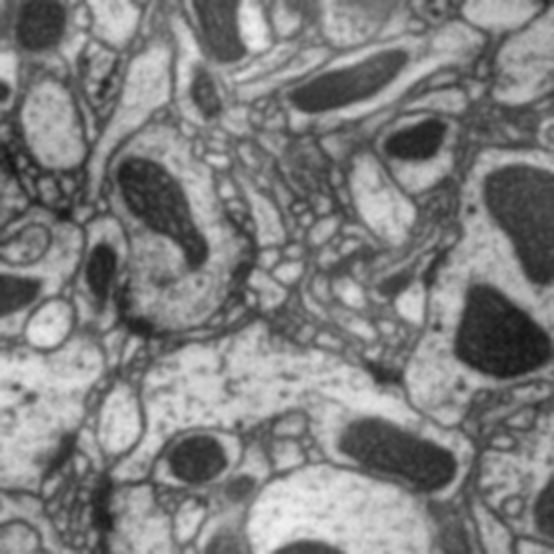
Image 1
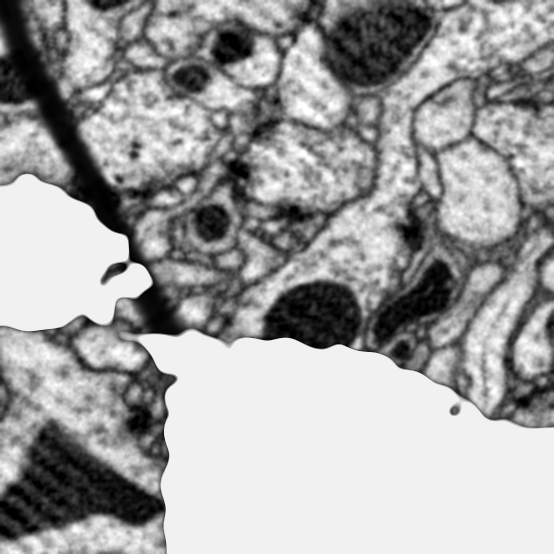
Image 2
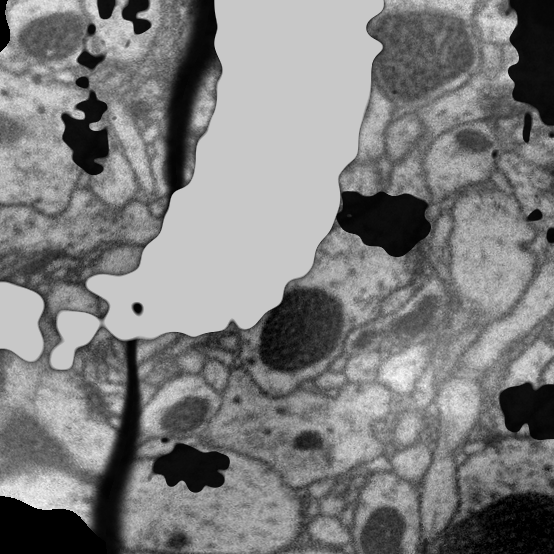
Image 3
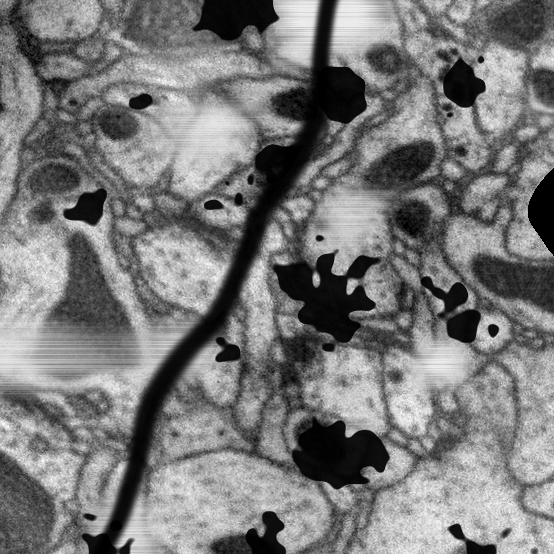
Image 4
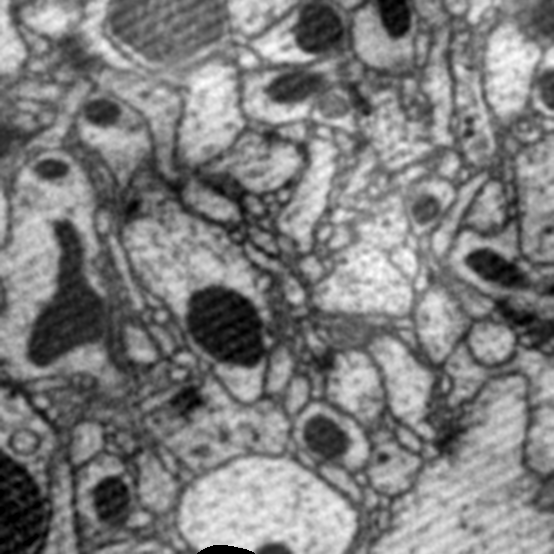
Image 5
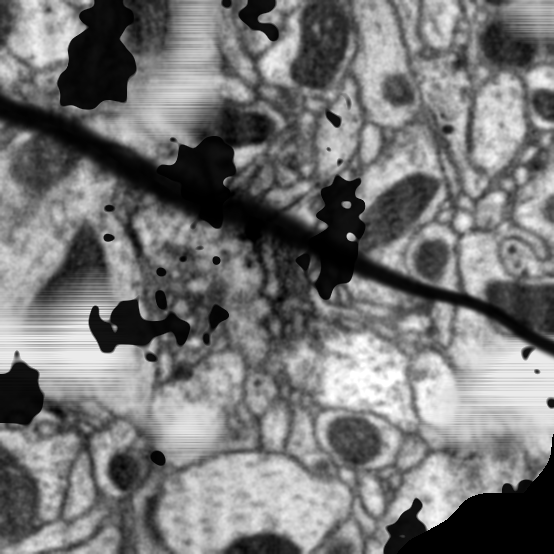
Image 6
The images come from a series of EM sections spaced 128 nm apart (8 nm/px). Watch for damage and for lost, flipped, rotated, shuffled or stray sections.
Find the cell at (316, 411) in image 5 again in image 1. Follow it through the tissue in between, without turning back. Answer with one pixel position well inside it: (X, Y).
(197, 458)

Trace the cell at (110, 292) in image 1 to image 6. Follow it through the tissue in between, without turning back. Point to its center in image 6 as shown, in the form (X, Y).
(432, 260)

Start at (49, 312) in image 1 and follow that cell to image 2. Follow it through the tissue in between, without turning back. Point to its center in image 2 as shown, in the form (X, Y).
(105, 345)

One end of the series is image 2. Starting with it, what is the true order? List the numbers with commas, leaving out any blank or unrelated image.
2, 3, 5, 4, 6, 1

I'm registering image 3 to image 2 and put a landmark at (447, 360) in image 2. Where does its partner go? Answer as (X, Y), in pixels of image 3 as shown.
(424, 389)

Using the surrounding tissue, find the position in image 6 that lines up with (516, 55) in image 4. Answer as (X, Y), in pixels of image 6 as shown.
(517, 73)

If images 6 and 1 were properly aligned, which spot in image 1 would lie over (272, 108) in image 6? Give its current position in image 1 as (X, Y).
(267, 80)

